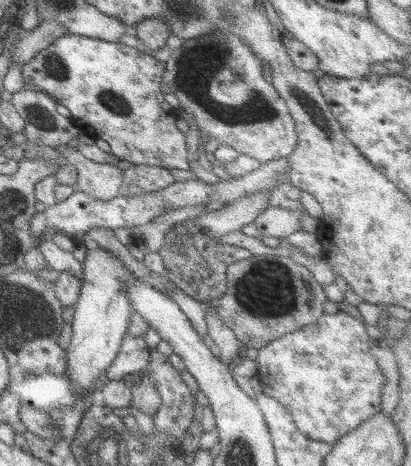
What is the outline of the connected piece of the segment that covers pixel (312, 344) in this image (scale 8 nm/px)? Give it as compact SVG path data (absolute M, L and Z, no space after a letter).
M337 311L332 315L323 313L323 315L317 319L317 322L311 325L305 325L299 330L277 337L273 341L269 341L257 349L257 357L255 361L257 361L258 364L254 377L257 379L259 385L258 393L275 399L275 401L278 401L283 407L285 407L285 409L290 413L293 423L299 430L299 433L302 433L305 437L308 437L313 441L320 441L332 446L344 435L344 433L355 429L368 417L373 417L376 413L380 413L379 403L381 397L381 385L383 384L384 379L380 369L377 367L377 364L375 364L375 359L370 361L373 357L369 354L369 348L373 344L376 344L376 342L367 336L367 332L365 332L362 321L355 320L353 317L343 313L342 311Z

